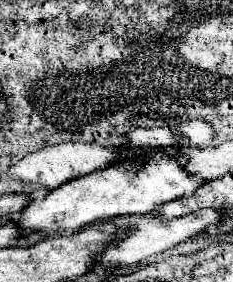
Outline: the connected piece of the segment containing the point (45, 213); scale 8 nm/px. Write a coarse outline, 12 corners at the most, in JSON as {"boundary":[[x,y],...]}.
{"boundary":[[135,128],[117,162],[33,200],[23,234],[149,214],[201,186]]}

